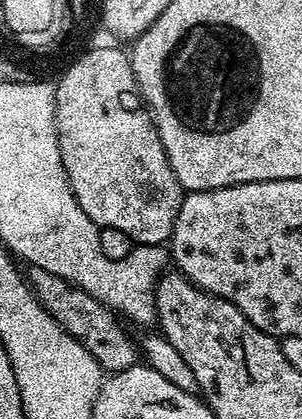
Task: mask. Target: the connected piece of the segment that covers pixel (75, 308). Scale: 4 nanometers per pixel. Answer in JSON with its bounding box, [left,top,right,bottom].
[26,267,138,373]

